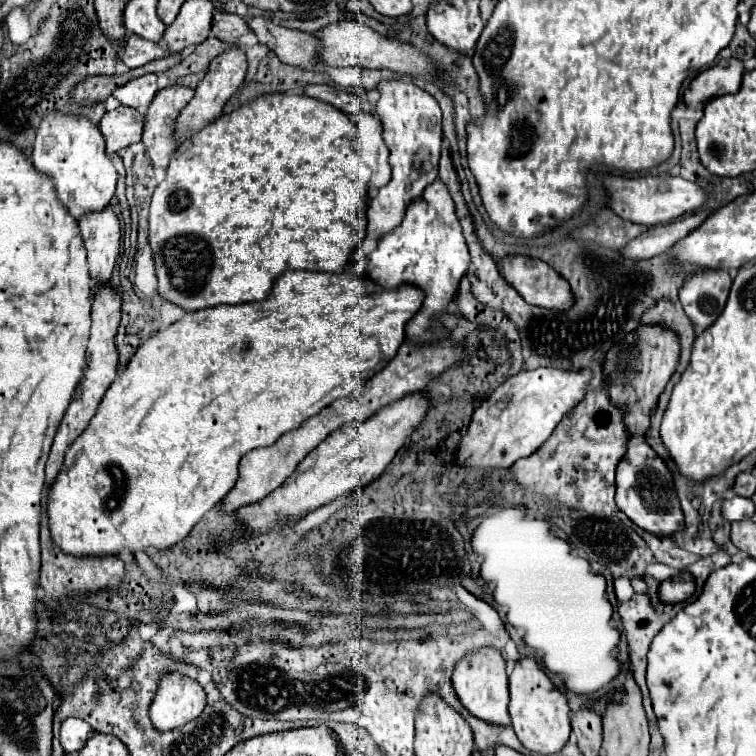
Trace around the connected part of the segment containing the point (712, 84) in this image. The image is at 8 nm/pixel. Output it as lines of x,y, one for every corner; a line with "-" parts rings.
739,58
719,60
715,66
703,70
685,90
685,104
693,110
701,110
707,100
723,94
737,94
743,78
743,62

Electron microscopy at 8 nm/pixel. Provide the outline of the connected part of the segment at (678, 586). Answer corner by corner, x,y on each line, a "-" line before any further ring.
685,570
661,582
659,598
665,604
677,604
677,602
685,602
687,598
691,598
693,592
695,592
695,578

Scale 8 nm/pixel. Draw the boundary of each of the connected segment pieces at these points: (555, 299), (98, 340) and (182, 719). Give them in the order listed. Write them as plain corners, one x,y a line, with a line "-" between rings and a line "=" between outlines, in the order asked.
509,256
497,262
501,274
509,280
509,284
519,290
519,294
525,298
525,302
541,306
541,308
549,308
549,310
571,310
575,306
575,296
567,284
565,278
561,278
551,266
547,266
541,260
533,260
533,258
525,258
525,256
=
111,286
97,290
95,302
93,302
93,310
91,310
91,318
93,318
93,326
91,326
91,336
89,336
89,346
87,346
87,368
85,368
83,380
77,386
75,398
71,400
67,412
63,416
63,422
61,422
57,434
55,434
55,442
51,446
51,454
49,454
47,468
45,468
45,474
47,474
45,488
55,480
57,472
61,468
63,454
65,454
67,446
87,428
87,422
95,416
95,410
97,410
105,390
111,386
111,382
117,376
119,360
117,360
117,348
115,348
115,334
117,334
119,318
121,318
121,296
=
169,674
163,678
149,714
159,732
171,732
199,718
205,706
205,692
195,680

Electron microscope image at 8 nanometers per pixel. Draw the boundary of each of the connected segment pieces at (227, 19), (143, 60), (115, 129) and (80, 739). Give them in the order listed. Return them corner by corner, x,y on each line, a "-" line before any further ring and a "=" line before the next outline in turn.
215,14
213,16
213,34
229,46
237,46
241,36
251,34
251,28
249,28
247,20
237,14
=
137,34
129,36
129,40
125,42
123,62
127,64
127,68
137,68
137,66
153,62
157,58
163,58
163,56
165,56
165,50
161,48
161,44
139,38
=
119,106
117,110
105,112
101,118
99,130
107,144
107,154
119,152
135,142
141,140
145,128
145,116
139,114
135,108
=
67,718
61,724
61,746
65,748
65,752
79,752
91,732
91,726
87,726
87,722
83,722
81,718

